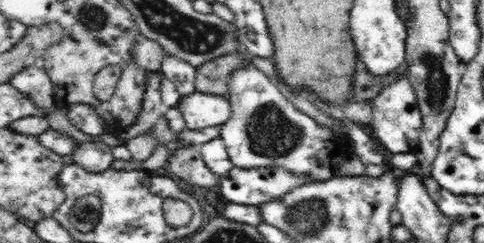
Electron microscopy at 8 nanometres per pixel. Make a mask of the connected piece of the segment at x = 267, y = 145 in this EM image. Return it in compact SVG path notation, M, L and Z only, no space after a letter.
M244 65L229 77L228 98L232 104L229 121L221 127L229 160L237 168L282 168L293 175L312 173L316 179L332 179L340 161L350 155L346 141L324 130L306 113L298 111L268 74L253 66Z

